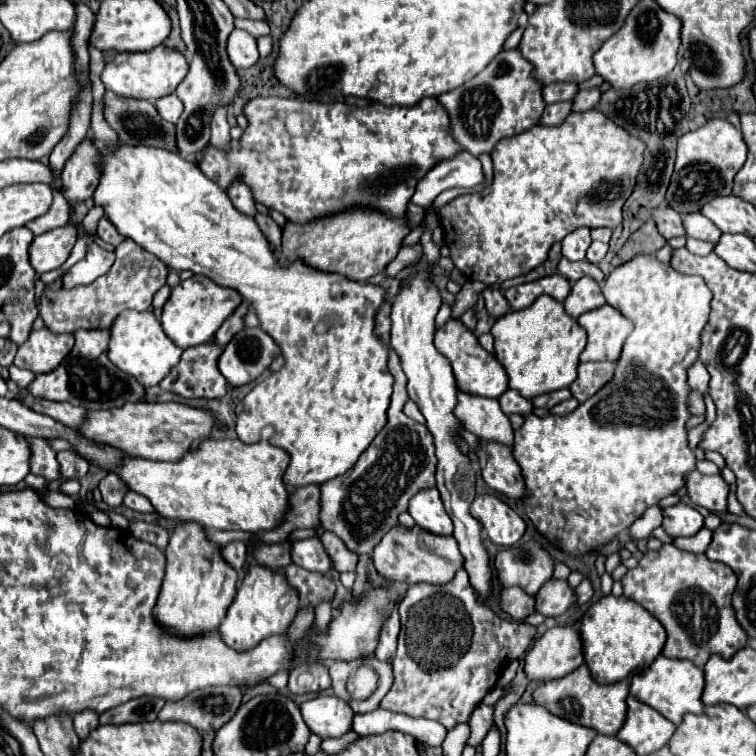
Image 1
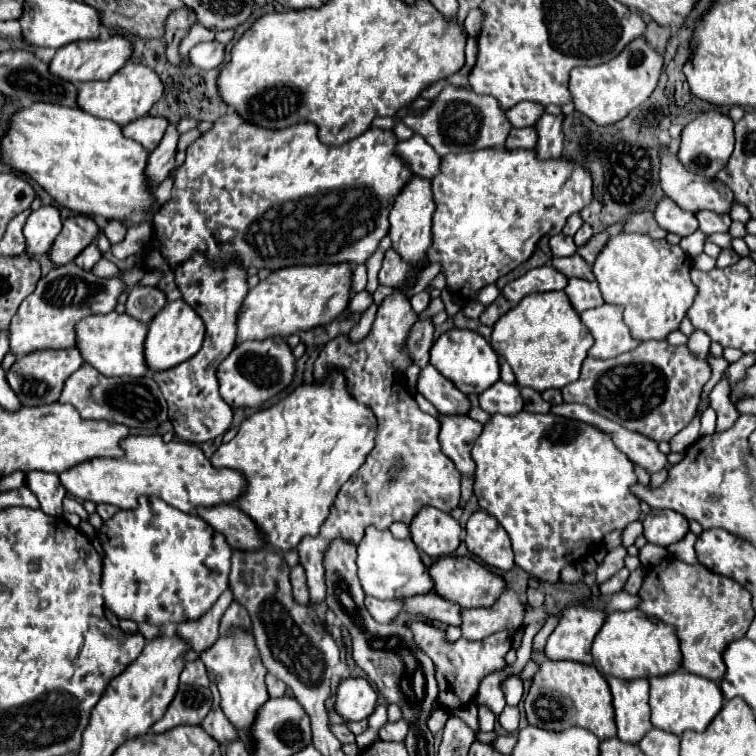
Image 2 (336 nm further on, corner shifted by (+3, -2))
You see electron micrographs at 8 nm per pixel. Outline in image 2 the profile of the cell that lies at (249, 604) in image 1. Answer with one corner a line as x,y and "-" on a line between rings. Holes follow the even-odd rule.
232,628
232,632
228,636
220,636
210,648
206,648
200,654
200,658
206,664
210,682
214,682
220,692
222,712
236,726
236,730
248,730
252,726
256,710
268,700
268,692
266,692
266,684
264,684
266,666
260,658
252,630

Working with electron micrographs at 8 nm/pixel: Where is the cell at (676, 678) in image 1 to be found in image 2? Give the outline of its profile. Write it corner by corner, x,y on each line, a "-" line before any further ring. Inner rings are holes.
676,670
664,676
652,676
650,682
650,708
652,708
652,724
654,728
672,732
680,736
684,730
704,730
712,718
724,706
724,696
720,686
708,678
700,678
696,674
688,674
684,670

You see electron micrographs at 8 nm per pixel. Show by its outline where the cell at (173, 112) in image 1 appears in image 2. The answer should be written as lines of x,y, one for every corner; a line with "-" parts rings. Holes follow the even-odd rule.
146,114
138,120
128,122
122,128
122,132
124,132
124,136
130,136
132,140
144,144
148,150
154,150
160,144
166,128
168,128
168,118

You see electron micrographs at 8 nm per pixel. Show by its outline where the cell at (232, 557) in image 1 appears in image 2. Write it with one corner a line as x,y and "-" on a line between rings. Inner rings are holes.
140,496
136,510
120,510
116,516
106,520
98,530
98,538
106,552
102,566
104,604
118,618
132,618
134,622
144,620
154,626
166,626
168,622
178,624
180,620
202,616
228,588
232,548
224,536
200,516
180,512
156,496

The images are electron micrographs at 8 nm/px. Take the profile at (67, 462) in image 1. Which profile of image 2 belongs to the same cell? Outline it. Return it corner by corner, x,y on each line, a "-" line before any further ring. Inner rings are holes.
34,470
26,474
26,484
40,500
40,510
50,516
62,516
62,500
68,494
60,482
58,474

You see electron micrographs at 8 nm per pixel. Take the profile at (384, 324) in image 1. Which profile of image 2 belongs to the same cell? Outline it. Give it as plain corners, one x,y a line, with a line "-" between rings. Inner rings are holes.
390,294
382,300
376,320
368,336
360,342
352,342
348,336
336,336
320,352
314,364
314,378
326,376
328,366
338,366
346,374
348,388
356,400
368,404
378,418
378,434
374,450
360,466
356,476
344,484
330,508
328,520
322,524
318,536
306,536
298,544
300,564
308,576
310,602
322,602
326,596
326,570
324,554
338,538
358,546
368,526
386,530
392,522
406,522
422,506
436,506
444,512
452,512
460,502
460,474
452,460
442,454
438,434
440,422
424,414
414,396
406,388
406,368
412,364
410,354
404,348
410,328
418,320
410,306
410,300
402,294

